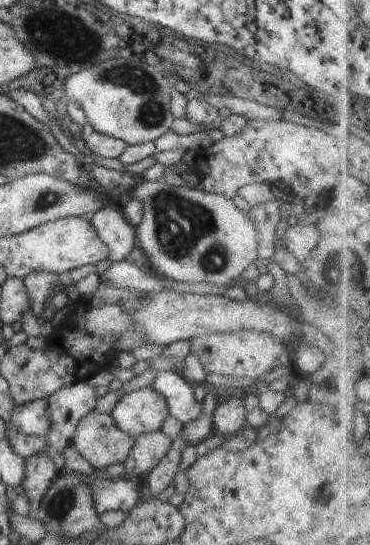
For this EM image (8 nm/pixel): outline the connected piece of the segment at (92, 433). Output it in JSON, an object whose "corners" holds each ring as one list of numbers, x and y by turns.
{"corners":[[91,410,77,424,71,444,96,470,124,463,134,446,134,438,123,433,111,415]]}

